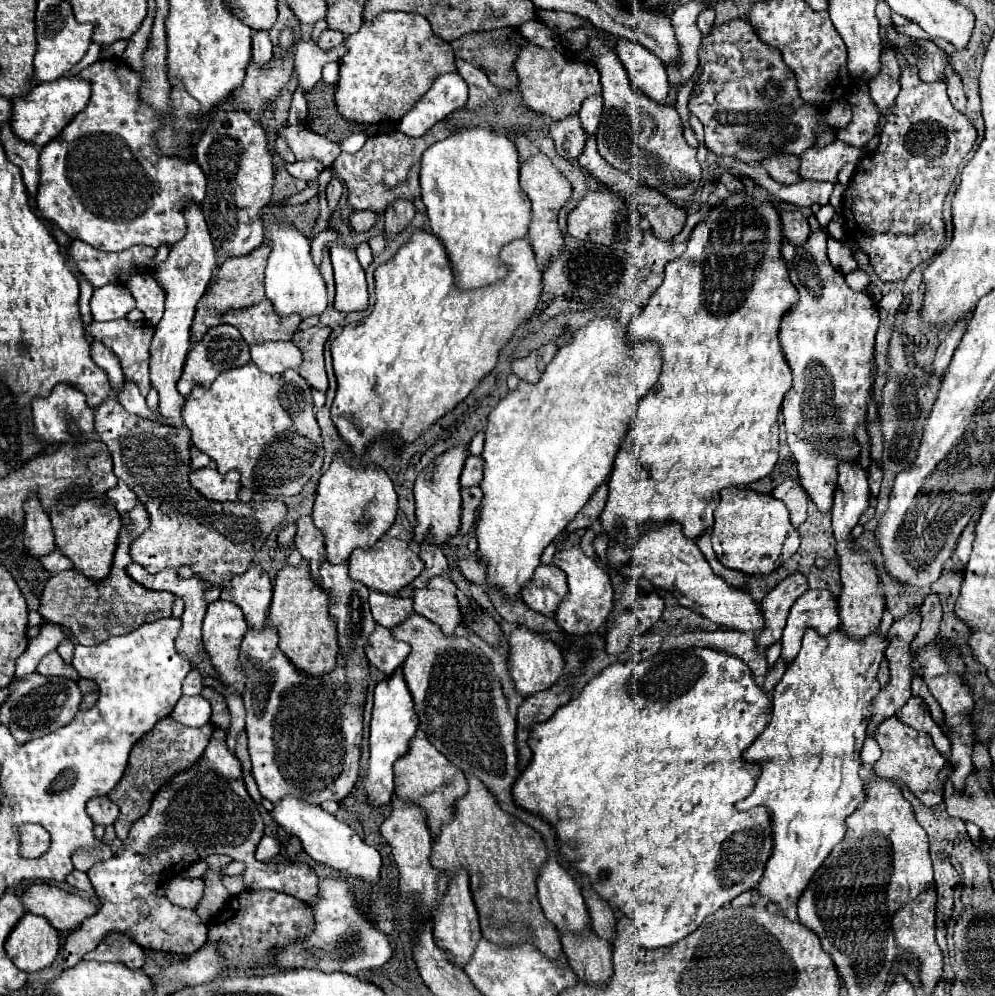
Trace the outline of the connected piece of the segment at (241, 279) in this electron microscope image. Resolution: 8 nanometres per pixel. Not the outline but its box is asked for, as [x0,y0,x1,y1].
[192,246,270,340]

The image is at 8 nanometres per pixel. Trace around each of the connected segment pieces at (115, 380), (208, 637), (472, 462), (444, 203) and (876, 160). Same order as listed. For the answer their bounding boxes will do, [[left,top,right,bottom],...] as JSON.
[[92,344,124,396],[202,600,246,694],[460,456,484,488],[420,128,530,290],[842,66,976,280]]

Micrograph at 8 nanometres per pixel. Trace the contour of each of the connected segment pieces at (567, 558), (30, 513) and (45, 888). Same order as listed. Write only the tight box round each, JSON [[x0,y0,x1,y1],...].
[[554,548,614,634],[24,492,54,556],[22,882,98,932]]

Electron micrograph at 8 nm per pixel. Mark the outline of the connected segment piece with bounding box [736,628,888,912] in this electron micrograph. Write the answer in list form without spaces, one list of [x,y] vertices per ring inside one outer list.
[[[808,628],[808,632],[804,634],[802,638],[802,648],[796,656],[796,660],[792,660],[782,676],[782,680],[776,684],[774,688],[774,694],[772,694],[772,720],[770,724],[766,726],[766,730],[754,740],[754,744],[750,748],[744,750],[744,760],[750,760],[750,762],[758,762],[762,772],[760,772],[760,778],[754,786],[754,792],[740,800],[736,804],[738,810],[750,810],[754,806],[766,806],[770,816],[772,816],[772,832],[774,832],[774,848],[772,848],[772,856],[768,858],[768,864],[766,864],[766,870],[764,870],[764,876],[758,884],[758,892],[762,896],[768,896],[774,904],[780,906],[782,912],[786,912],[786,908],[790,904],[796,904],[802,890],[806,888],[806,884],[810,882],[812,874],[818,870],[818,866],[824,862],[824,858],[830,854],[830,850],[842,842],[844,834],[846,834],[846,826],[844,826],[844,820],[858,808],[858,804],[864,802],[866,794],[864,794],[864,782],[860,778],[860,768],[862,768],[862,760],[860,760],[860,750],[862,750],[862,742],[864,742],[864,736],[866,736],[866,728],[868,728],[868,716],[872,716],[872,698],[878,694],[880,690],[880,684],[878,684],[878,678],[876,678],[876,672],[878,672],[878,666],[884,658],[884,650],[888,646],[888,638],[880,636],[880,632],[872,632],[872,636],[868,636],[868,640],[852,640],[850,636],[844,636],[844,630],[842,628],[836,628],[832,630],[828,636],[820,636],[818,632],[812,632],[812,628]]]

